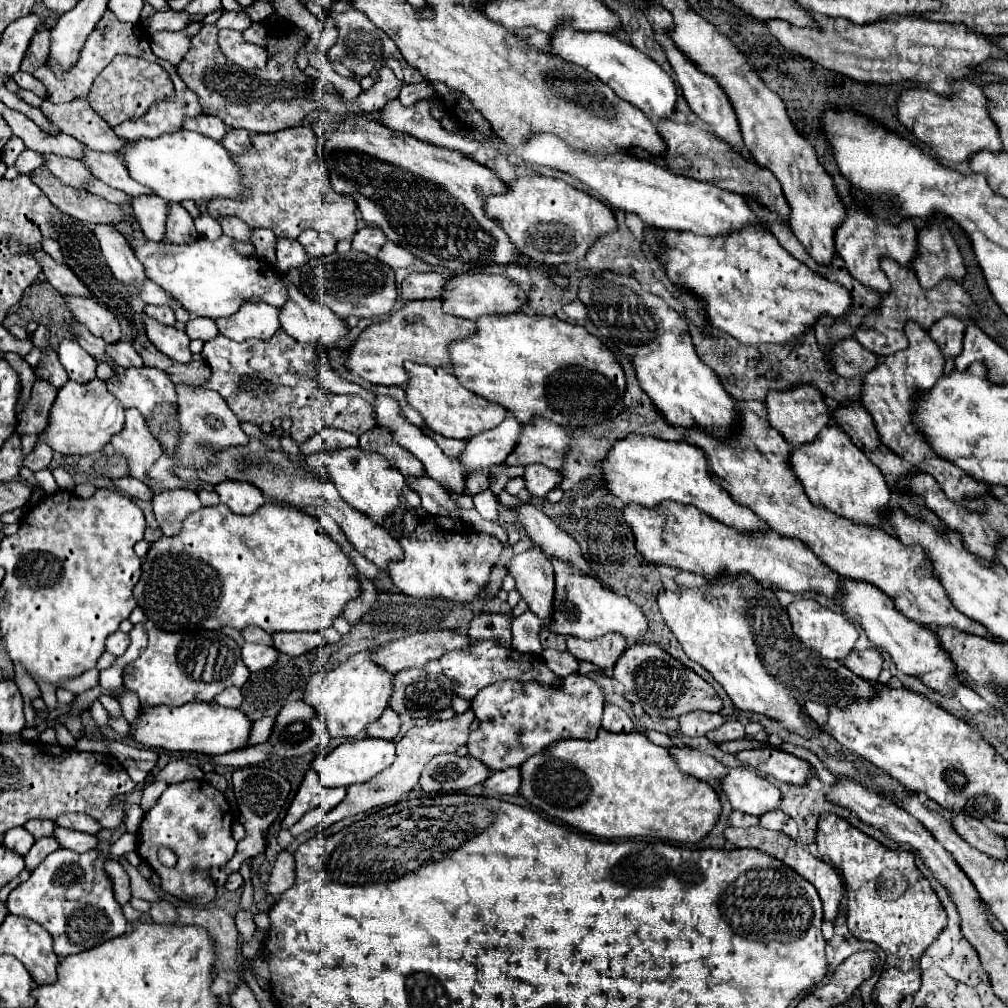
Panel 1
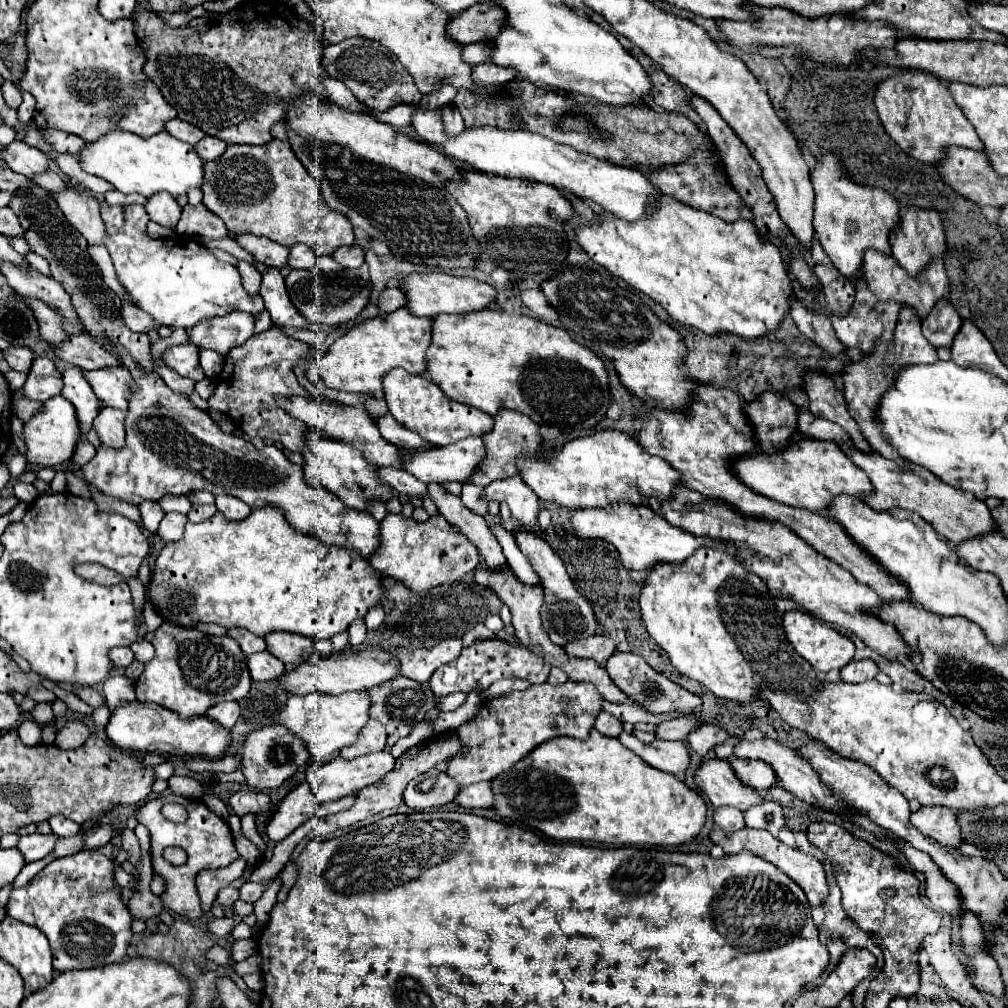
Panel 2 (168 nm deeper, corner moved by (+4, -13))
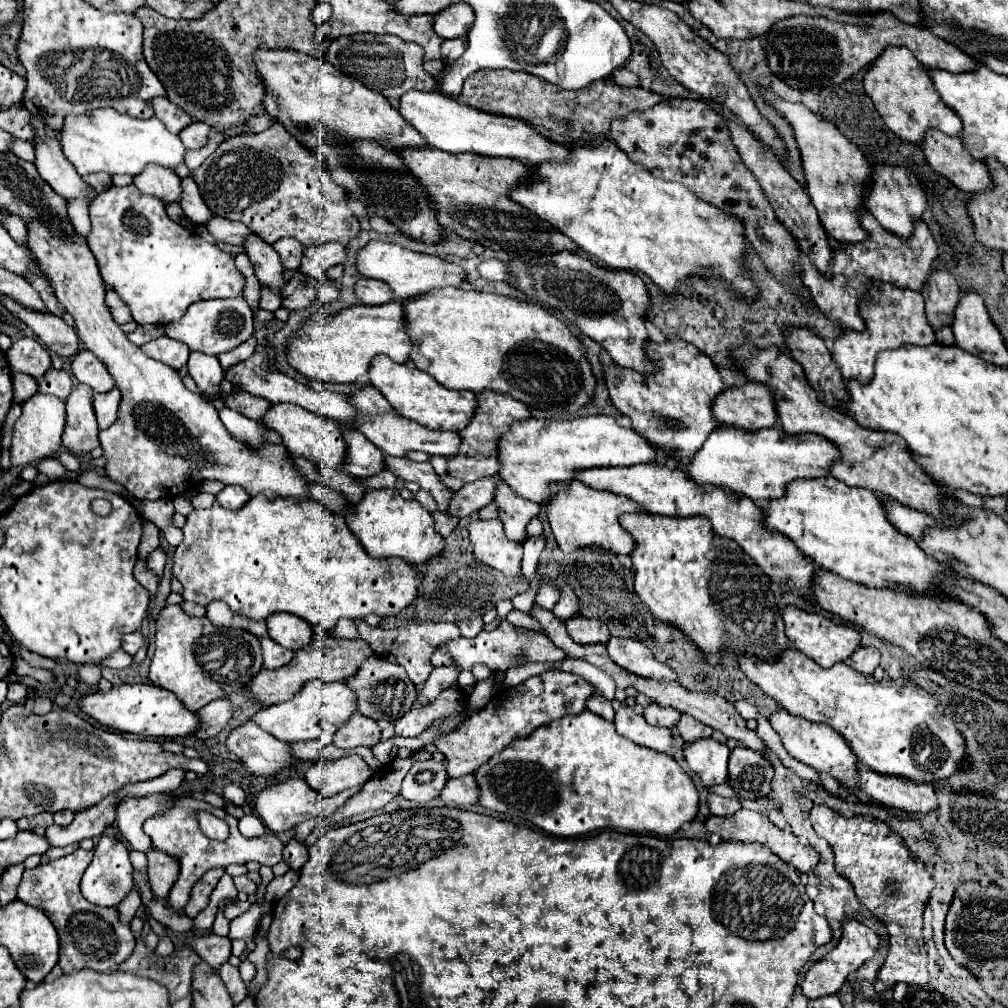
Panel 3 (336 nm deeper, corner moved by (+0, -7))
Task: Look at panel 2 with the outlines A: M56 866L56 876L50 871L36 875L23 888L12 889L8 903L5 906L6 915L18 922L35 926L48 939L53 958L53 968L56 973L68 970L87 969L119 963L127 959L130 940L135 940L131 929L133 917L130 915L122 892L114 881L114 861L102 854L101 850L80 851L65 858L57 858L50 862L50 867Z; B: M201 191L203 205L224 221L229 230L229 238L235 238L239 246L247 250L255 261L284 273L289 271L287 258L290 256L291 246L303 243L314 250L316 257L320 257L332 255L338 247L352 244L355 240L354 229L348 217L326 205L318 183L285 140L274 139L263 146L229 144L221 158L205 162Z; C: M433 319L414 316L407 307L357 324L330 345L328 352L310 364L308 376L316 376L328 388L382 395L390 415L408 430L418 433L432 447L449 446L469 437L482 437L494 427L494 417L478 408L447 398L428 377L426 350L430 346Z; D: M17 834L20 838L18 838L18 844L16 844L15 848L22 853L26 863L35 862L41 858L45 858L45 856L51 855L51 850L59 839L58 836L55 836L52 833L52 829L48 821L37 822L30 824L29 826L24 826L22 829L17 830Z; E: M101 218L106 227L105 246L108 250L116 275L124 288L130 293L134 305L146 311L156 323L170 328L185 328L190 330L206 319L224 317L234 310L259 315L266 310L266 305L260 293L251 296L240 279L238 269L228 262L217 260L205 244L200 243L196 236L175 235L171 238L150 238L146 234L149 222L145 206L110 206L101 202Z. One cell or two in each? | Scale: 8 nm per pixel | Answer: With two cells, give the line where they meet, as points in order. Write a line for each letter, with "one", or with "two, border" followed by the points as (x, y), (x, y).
A: one
B: two, border (229, 233), (254, 233), (289, 246)
C: two, border (425, 374), (410, 373), (399, 366), (393, 367), (382, 379), (382, 394)
D: two, border (51, 833), (35, 833), (19, 835)
E: one

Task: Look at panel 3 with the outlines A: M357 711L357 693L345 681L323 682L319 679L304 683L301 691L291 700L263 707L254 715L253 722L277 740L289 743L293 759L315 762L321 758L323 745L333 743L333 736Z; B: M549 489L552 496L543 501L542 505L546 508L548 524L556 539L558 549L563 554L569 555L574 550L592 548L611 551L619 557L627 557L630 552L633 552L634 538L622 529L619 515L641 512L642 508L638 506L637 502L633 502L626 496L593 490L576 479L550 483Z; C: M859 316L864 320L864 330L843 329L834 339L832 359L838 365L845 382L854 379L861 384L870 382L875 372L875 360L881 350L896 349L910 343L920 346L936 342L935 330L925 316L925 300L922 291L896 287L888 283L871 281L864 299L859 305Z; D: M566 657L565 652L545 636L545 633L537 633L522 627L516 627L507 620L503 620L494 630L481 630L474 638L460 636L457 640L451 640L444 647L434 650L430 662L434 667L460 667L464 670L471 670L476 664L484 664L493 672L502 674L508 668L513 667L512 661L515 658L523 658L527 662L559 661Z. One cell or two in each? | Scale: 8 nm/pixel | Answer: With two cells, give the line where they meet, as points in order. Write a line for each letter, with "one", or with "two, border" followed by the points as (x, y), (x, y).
A: two, border (289, 743), (302, 742), (306, 739), (314, 738), (323, 744)
B: one
C: one
D: one

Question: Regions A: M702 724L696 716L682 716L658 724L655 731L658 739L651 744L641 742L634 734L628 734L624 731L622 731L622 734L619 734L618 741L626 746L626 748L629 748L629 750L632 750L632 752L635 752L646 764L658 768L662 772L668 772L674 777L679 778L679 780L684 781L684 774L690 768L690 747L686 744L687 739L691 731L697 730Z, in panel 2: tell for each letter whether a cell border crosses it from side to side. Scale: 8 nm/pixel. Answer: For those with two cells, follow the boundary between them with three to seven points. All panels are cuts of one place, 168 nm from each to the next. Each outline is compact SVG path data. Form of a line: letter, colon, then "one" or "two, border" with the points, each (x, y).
A: two, border (658, 739), (681, 741), (685, 744)

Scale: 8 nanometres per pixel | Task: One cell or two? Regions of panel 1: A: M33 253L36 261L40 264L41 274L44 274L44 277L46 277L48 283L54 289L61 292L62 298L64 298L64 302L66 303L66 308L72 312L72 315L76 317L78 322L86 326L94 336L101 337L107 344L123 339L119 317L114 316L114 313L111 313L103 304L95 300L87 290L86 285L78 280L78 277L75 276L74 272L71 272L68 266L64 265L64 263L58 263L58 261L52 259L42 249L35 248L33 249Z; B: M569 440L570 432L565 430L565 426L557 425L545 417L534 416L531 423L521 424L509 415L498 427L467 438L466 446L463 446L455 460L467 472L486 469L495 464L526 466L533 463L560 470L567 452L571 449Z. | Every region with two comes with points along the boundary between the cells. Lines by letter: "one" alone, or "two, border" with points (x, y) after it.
A: two, border (62, 294), (70, 293), (91, 297)
B: two, border (522, 424), (517, 442), (505, 457), (504, 463)

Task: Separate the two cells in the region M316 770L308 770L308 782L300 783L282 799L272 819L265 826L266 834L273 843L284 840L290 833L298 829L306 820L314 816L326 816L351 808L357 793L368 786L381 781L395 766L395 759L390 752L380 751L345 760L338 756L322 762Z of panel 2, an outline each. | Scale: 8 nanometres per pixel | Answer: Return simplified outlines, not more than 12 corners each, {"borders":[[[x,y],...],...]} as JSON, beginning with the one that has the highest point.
{"borders":[[[390,752],[338,756],[308,770],[318,802],[357,795],[394,768]],[[308,782],[282,799],[265,826],[273,843],[306,820],[351,808],[356,795],[318,802]]]}

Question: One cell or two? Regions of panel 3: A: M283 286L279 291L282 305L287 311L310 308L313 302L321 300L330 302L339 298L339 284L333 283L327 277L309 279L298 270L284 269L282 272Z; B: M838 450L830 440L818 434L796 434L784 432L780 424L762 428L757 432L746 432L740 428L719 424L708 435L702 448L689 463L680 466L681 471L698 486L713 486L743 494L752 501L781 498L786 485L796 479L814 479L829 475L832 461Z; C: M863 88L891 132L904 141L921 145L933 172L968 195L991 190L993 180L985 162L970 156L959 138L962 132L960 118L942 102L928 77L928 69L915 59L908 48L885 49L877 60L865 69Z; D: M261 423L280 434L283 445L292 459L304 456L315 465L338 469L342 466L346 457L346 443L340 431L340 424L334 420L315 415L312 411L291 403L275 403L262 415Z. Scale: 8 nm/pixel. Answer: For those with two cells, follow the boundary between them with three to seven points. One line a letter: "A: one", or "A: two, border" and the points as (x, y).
A: one
B: one
C: two, border (958, 136), (948, 135), (941, 130), (929, 128), (924, 133), (920, 143)
D: one

